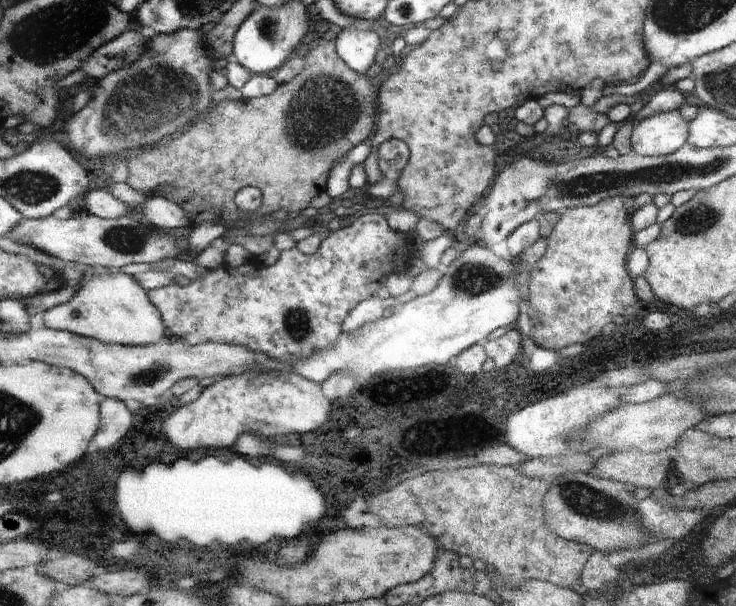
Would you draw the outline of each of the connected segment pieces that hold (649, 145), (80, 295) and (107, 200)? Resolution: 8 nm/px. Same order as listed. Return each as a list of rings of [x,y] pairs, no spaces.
[[[677,109],[639,120],[631,134],[632,152],[647,157],[674,153],[689,141],[690,122]]]
[[[94,267],[94,272],[83,276],[80,288],[67,302],[52,307],[45,313],[45,326],[59,331],[68,331],[83,337],[93,338],[106,344],[126,346],[151,345],[164,338],[163,317],[149,298],[149,292],[134,278],[118,269],[108,271]]]
[[[92,189],[84,194],[83,199],[86,212],[103,219],[117,219],[134,213],[134,208],[104,190]]]

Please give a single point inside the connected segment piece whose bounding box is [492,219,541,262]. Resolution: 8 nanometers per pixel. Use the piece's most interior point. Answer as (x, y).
(510, 248)

